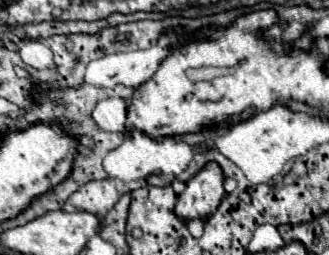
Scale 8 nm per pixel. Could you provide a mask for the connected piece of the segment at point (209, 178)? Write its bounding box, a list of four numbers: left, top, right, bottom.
[176,162,224,220]

